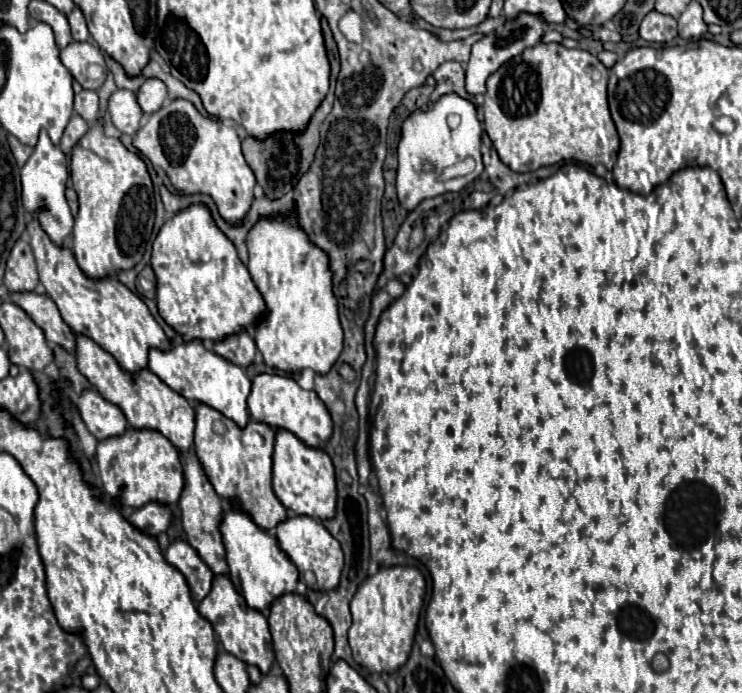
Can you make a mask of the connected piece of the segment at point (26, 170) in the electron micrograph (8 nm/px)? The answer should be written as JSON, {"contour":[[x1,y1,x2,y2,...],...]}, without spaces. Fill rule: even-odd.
{"contour":[[42,130,40,138,38,138,38,142,34,146,32,156,22,166,22,202,24,202,26,212,38,216,40,226,46,230,46,234,58,246,62,246,70,238,72,224,74,224,74,218,72,218,70,208,68,208,68,202,64,198,66,180,68,180,66,154,56,144,52,144,52,140,46,134,46,130]]}

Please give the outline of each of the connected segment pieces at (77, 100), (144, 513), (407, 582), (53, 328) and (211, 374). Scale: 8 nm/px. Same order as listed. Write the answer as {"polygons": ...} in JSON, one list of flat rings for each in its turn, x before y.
{"polygons":[[[82,90,74,96,74,110,80,114,88,124,98,118,98,94,94,90]],[[148,502,140,508,134,508,130,514,130,522,146,534,158,536,172,524,172,508,160,502]],[[392,566,380,568,374,576,368,576,350,602,352,626,348,630,354,660,370,672,394,672,404,666,414,644,420,610,424,604,426,582,418,568]],[[8,292,10,300,18,304,44,332,48,342,60,344,66,350,74,352,76,340,70,326,62,320,56,304,46,292]],[[190,340,190,342,182,342,182,344,170,342,168,350,150,348,148,368,164,384,168,384,172,390,182,394,184,398,208,404,210,408,232,418,238,426,246,426,246,422,250,418,248,410,246,410,246,400,250,394,250,378,238,364,232,364,226,358,220,358,212,350,204,348,202,340]]]}

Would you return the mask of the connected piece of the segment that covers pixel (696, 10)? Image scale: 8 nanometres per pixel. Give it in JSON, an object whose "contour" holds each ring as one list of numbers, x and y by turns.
{"contour":[[690,2,688,10,678,18,678,36,684,40,696,40,706,34,708,26,702,18,702,6,698,2]]}

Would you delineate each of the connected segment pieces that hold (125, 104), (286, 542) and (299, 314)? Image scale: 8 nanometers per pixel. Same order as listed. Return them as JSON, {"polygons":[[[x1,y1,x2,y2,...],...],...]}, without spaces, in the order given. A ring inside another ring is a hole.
{"polygons":[[[116,90,108,102,108,112,112,118,112,124,124,132,134,136,140,128,140,120,144,116,136,94,130,90]],[[290,516,276,526,276,538,278,538,280,548,290,556,290,560,296,564,300,574,308,570,314,572,316,590,326,592,338,586,340,574,344,568,344,554,342,554,340,542,326,530,326,526,320,520,310,518,310,516]],[[296,208,290,214,260,216,250,228,248,238,248,270,266,302,266,314,256,322,254,340,264,356,264,362,282,372,298,372,298,368,312,368,316,374,326,374,342,352,342,326,338,320,338,300,332,292,332,270,328,254,310,242,300,228]]]}

